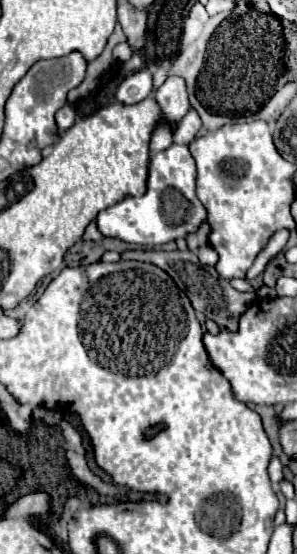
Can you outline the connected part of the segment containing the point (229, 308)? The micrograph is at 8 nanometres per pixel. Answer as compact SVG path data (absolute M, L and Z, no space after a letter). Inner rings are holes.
M126 251L122 253L122 259L134 259L134 261L146 261L160 269L164 269L176 285L188 295L194 311L202 313L206 319L212 319L218 327L226 327L228 331L238 331L238 315L250 307L250 303L256 301L254 293L240 293L236 291L226 279L222 279L214 267L202 265L198 261L198 255L192 251Z

